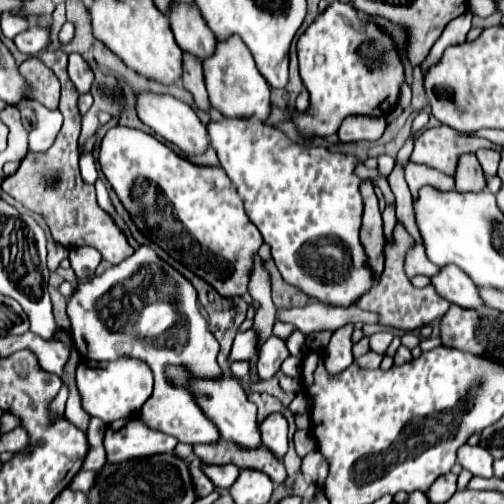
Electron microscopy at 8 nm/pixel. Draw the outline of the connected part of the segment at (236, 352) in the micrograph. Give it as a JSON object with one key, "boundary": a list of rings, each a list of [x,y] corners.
{"boundary":[[[253,328],[245,330],[245,332],[239,332],[235,342],[233,342],[231,360],[251,360],[251,358],[255,358],[257,344],[259,344],[259,336]]]}

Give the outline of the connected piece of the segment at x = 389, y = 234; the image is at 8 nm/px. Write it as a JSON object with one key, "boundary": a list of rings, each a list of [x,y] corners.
{"boundary":[[[393,203],[386,206],[384,211],[381,213],[383,220],[383,233],[387,242],[393,240],[393,230],[397,223],[396,219],[396,204]]]}

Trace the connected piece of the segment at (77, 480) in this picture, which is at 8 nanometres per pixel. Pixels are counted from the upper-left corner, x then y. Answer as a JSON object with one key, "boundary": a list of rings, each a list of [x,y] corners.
{"boundary":[[[79,472],[75,478],[73,478],[73,482],[71,482],[71,490],[81,490],[81,492],[89,492],[91,488],[93,488],[93,484],[95,484],[95,476],[97,476],[97,472]]]}

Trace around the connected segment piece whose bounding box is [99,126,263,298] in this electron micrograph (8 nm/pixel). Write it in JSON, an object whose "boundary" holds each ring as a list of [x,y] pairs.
{"boundary":[[[115,126],[107,130],[99,150],[99,164],[111,188],[129,210],[133,222],[149,240],[157,242],[165,252],[169,252],[169,256],[183,262],[191,272],[209,282],[221,296],[231,298],[243,296],[247,292],[249,272],[253,264],[251,258],[263,244],[263,238],[255,224],[247,218],[243,202],[233,188],[233,182],[229,180],[229,176],[225,176],[225,170],[221,166],[193,164],[187,158],[177,156],[157,138],[125,126]]]}

